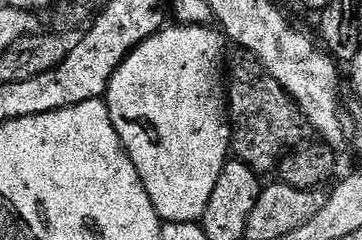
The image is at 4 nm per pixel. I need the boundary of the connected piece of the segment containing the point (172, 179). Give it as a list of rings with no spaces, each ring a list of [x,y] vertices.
[[[171,25],[159,34],[141,42],[133,52],[127,56],[118,66],[117,72],[112,76],[110,86],[106,89],[104,101],[110,109],[112,124],[122,141],[122,147],[126,149],[126,155],[132,160],[152,204],[156,208],[159,218],[163,223],[167,222],[198,222],[204,216],[204,208],[208,199],[212,197],[212,188],[216,188],[216,180],[220,180],[220,172],[226,166],[232,154],[232,139],[230,136],[230,119],[228,117],[228,90],[224,85],[224,54],[222,49],[228,46],[227,39],[217,29],[204,26]]]

